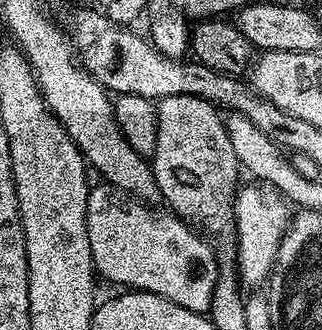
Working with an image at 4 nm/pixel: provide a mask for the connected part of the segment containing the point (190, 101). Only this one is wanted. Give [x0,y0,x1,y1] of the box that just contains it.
[152,95,240,236]

